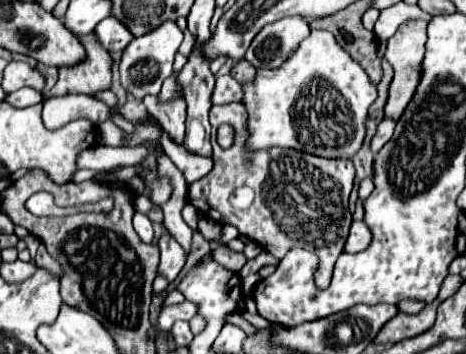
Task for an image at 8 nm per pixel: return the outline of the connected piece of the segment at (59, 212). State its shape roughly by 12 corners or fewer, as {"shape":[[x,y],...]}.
{"shape":[[38,192],[26,200],[36,216],[68,216],[78,206],[58,207],[52,194]]}

